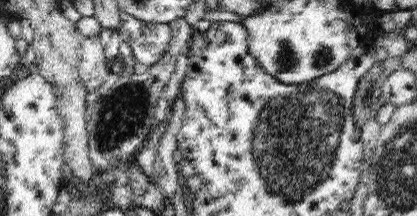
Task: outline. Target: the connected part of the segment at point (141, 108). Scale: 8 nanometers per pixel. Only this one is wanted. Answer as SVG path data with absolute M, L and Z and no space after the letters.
M184 19L170 23L171 39L168 50L161 59L146 69L139 69L133 75L125 76L120 73L110 94L100 96L98 100L87 108L85 122L87 123L87 140L89 158L93 170L105 175L110 169L117 167L118 162L131 162L143 150L154 130L158 126L155 120L156 101L163 96L174 66L180 54L188 49L193 28Z

